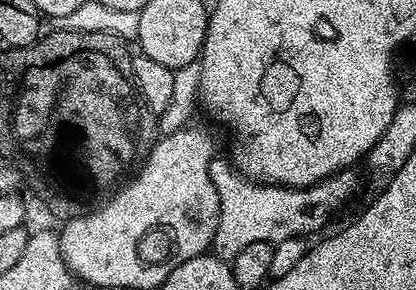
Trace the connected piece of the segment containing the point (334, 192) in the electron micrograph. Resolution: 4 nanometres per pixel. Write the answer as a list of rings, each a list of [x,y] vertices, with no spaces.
[[[215,164],[212,169],[218,192],[218,230],[214,236],[213,252],[223,259],[234,257],[248,243],[277,243],[289,237],[305,238],[306,233],[321,234],[330,216],[346,205],[358,189],[358,177],[353,168],[326,177],[307,189],[292,189],[289,185],[264,185],[242,176],[231,164]]]

